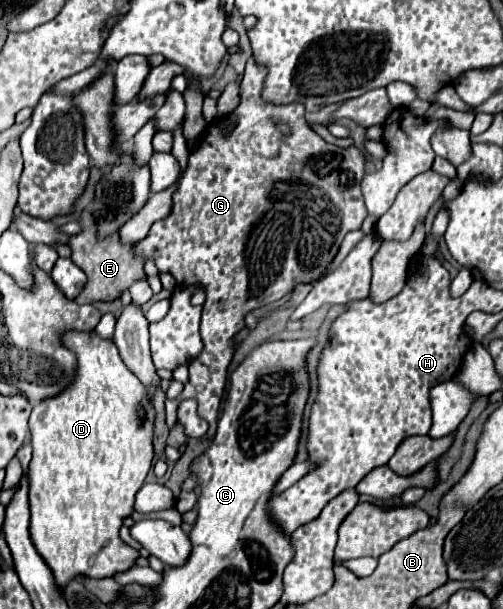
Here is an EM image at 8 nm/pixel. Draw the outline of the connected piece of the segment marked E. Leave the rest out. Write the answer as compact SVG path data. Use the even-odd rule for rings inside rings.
M88 210L80 214L80 234L70 236L68 246L72 250L72 260L86 272L88 282L84 290L74 298L76 304L92 304L96 300L114 300L122 290L130 288L138 278L144 278L144 262L136 262L132 254L128 254L128 244L122 246L118 242L118 234L114 238L104 238L104 242L96 242L96 230L92 230L92 216Z

